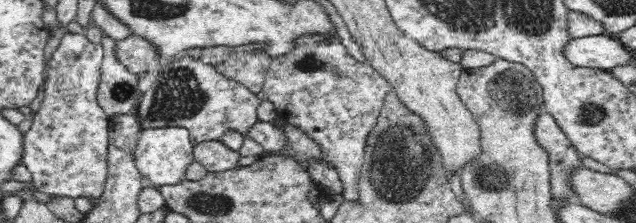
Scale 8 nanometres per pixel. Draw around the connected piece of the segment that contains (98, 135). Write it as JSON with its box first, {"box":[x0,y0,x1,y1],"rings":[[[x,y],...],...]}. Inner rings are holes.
{"box":[22,33,108,207],"rings":[[[67,33],[44,63],[44,95],[39,111],[22,137],[22,161],[32,175],[32,185],[39,193],[61,196],[65,201],[84,198],[97,207],[108,177],[108,115],[96,100],[103,59],[101,43],[92,43],[81,34]]]}

